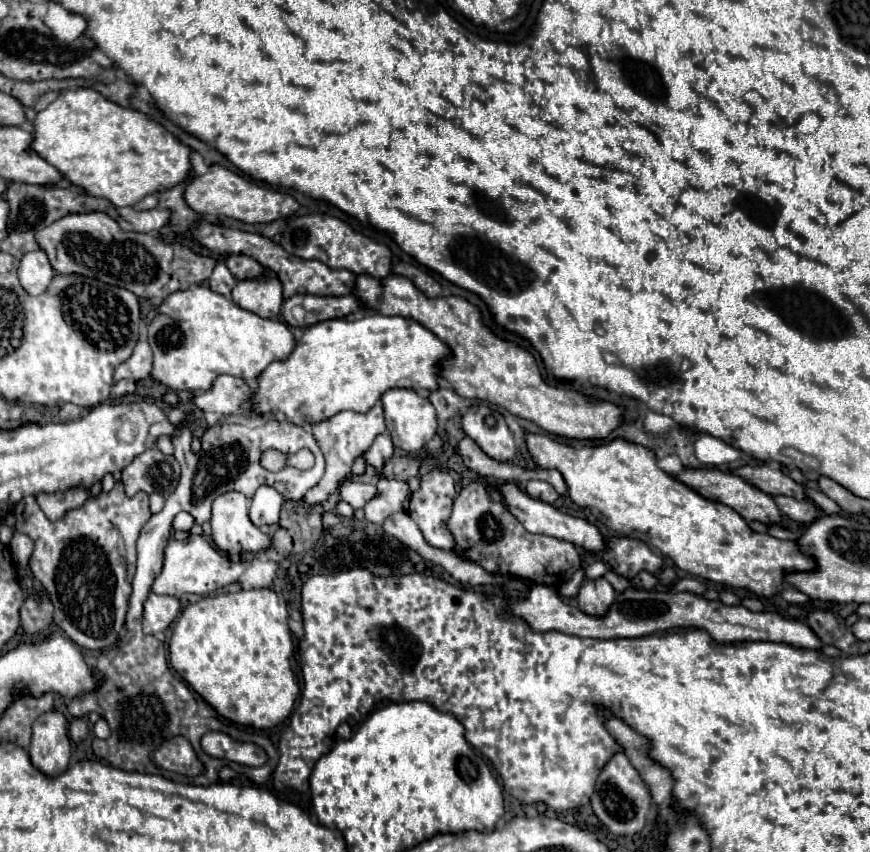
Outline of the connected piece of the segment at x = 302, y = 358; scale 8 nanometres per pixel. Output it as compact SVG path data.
M367 314L361 320L325 320L303 330L301 340L285 360L271 362L257 378L257 390L251 394L251 412L257 416L277 416L283 414L289 422L303 426L303 422L319 424L331 416L353 410L367 412L371 410L383 392L391 388L409 388L409 390L435 390L437 388L437 368L439 362L449 354L449 348L419 322L403 316L383 316Z

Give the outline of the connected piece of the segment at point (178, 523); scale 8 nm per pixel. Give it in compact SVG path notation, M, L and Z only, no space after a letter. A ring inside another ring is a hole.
M181 512L181 514L177 514L175 520L173 520L173 530L187 530L187 532L189 532L189 528L191 528L193 524L195 524L193 516L187 514L187 512Z

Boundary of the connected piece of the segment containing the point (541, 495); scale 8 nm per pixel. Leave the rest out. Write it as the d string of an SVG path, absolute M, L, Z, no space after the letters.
M527 480L525 482L525 492L533 498L539 498L539 500L547 502L547 504L553 504L559 498L555 488L551 484L543 482L543 480Z

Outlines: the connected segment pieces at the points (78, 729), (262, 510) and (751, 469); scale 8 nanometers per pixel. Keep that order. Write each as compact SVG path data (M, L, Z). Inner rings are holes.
M73 720L69 726L69 736L73 742L81 742L85 740L89 734L89 726L85 724L85 720Z
M261 486L255 496L253 504L249 510L251 522L255 526L265 526L265 524L275 524L279 520L279 512L283 506L283 496L271 488L271 486Z
M741 466L731 470L731 474L739 474L749 484L757 486L759 490L771 494L771 496L791 496L797 500L805 498L803 486L793 482L789 476L785 476L781 470L775 470L771 466Z

